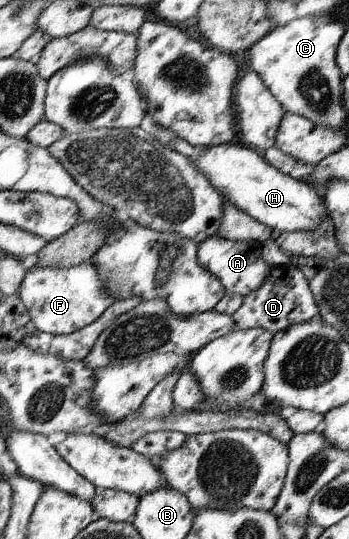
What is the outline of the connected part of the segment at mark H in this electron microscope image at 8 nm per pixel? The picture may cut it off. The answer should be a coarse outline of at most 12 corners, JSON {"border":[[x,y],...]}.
{"border":[[242,142],[191,159],[242,212],[272,230],[318,230],[323,189]]}

